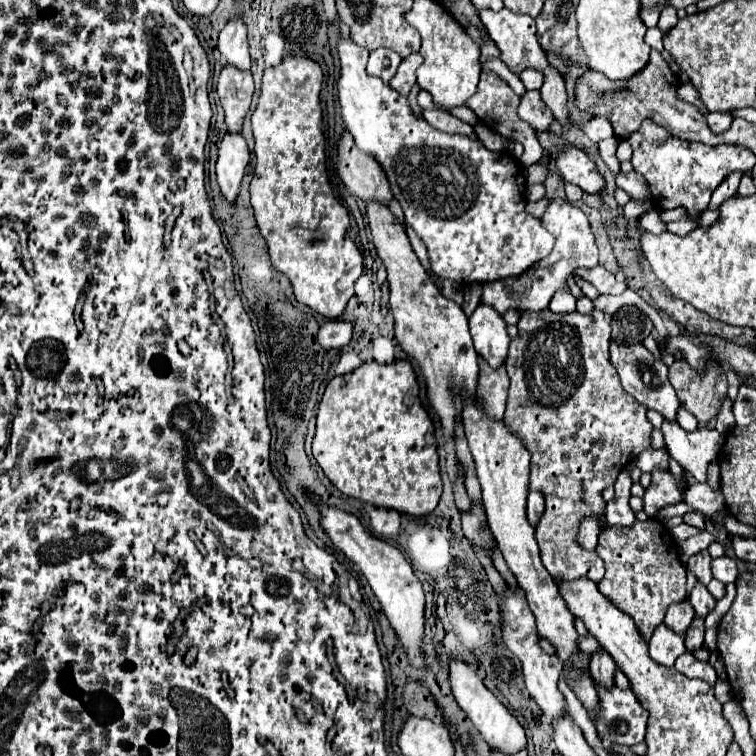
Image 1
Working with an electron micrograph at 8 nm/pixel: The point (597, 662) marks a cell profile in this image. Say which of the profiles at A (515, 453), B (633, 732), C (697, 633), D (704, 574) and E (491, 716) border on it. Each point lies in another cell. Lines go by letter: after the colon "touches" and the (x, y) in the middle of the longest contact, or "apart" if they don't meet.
A: touches (591, 676)
B: touches (605, 687)
C: apart
D: apart
E: apart

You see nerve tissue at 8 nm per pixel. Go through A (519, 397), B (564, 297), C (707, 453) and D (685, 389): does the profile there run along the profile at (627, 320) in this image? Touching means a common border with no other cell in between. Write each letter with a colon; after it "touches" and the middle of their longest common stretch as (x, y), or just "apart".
A: touches (610, 330)
B: apart
C: apart
D: apart

